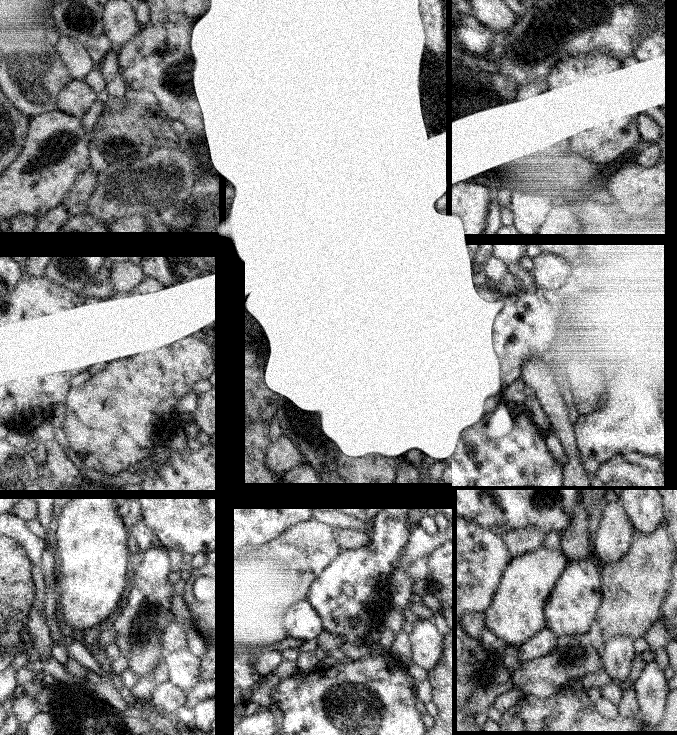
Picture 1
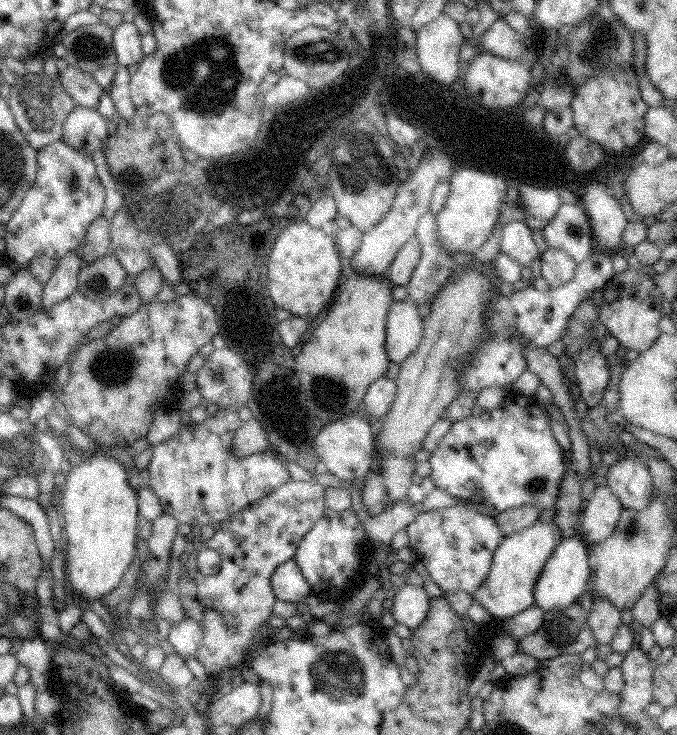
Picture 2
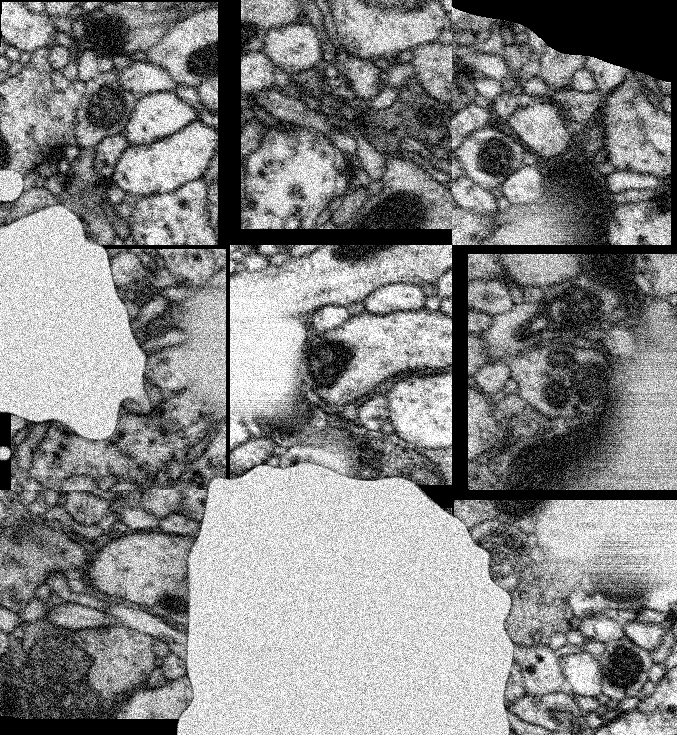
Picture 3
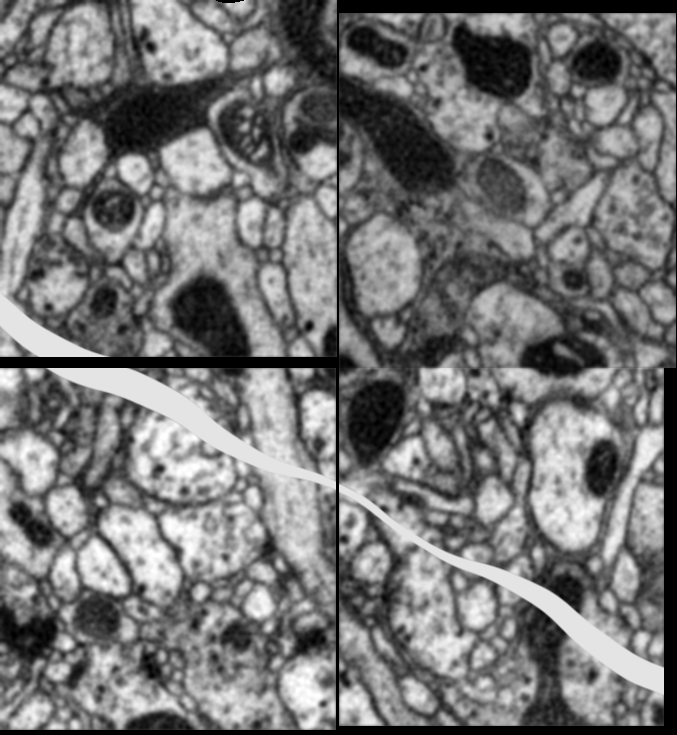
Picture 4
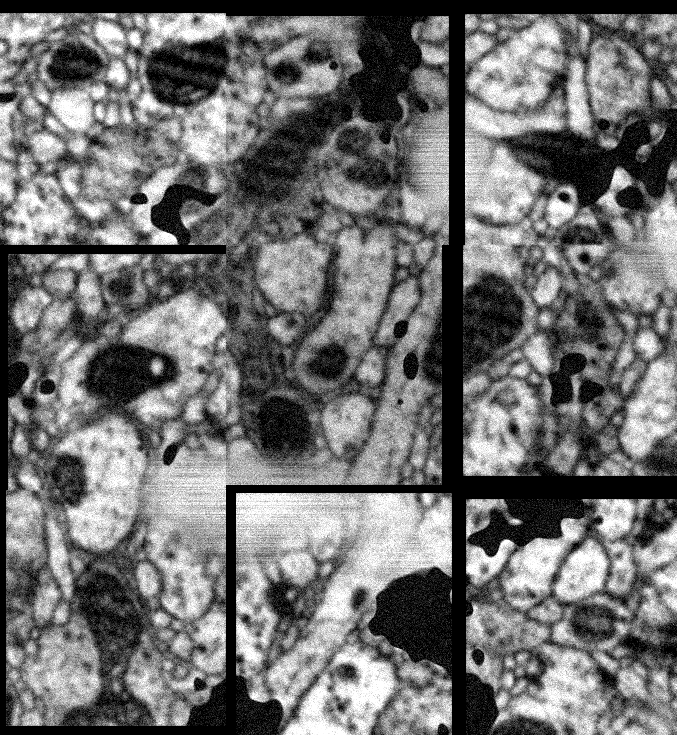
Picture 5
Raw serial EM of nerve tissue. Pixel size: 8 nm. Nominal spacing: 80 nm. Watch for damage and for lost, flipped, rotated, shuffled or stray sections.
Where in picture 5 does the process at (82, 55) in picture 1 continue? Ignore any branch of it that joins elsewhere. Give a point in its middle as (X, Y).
(73, 108)

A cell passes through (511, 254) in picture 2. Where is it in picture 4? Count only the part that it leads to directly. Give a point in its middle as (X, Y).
(155, 221)

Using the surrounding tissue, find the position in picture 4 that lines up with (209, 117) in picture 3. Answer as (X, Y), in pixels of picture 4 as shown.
(95, 523)

